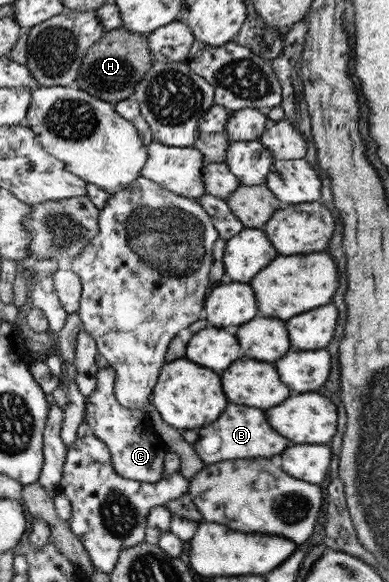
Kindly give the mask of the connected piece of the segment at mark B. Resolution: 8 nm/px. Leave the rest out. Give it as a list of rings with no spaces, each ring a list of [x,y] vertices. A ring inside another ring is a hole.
[[[230,403],[224,413],[218,417],[218,423],[210,423],[210,427],[198,429],[198,441],[193,444],[196,454],[205,465],[228,461],[228,459],[254,459],[254,457],[272,457],[286,447],[292,445],[286,437],[278,435],[266,421],[266,415],[262,409],[256,407],[244,407]],[[212,439],[218,439],[220,443],[212,443]]]

